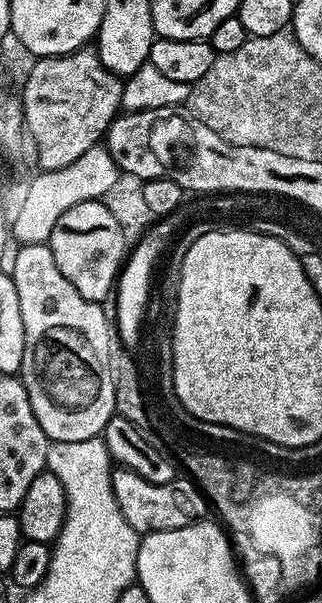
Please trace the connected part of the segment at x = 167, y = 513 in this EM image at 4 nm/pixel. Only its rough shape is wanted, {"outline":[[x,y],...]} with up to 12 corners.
{"outline":[[113,469],[114,500],[143,536],[207,519],[191,480]]}

